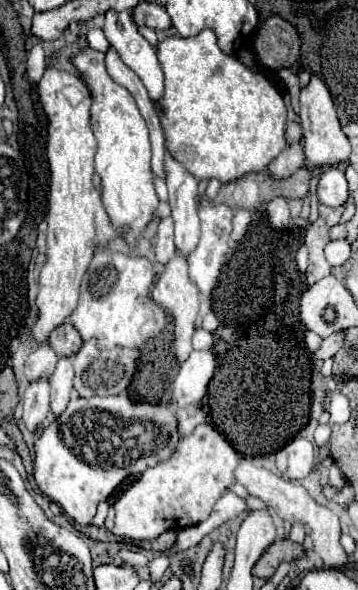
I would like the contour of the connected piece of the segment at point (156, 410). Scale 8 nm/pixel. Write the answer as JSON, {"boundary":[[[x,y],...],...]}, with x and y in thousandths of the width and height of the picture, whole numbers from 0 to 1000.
{"boundary":[[[360,666],[304,669],[304,673],[215,673],[204,669],[187,693],[126,727],[115,727],[98,747],[98,778],[92,778],[92,812],[109,832],[154,849],[187,876],[221,890],[254,890],[271,856],[299,849],[299,842],[327,829],[349,812],[394,805],[405,795],[422,795],[466,778],[494,761],[494,747],[511,741],[494,731],[494,707],[478,693],[478,683],[411,683],[372,680]]]}

